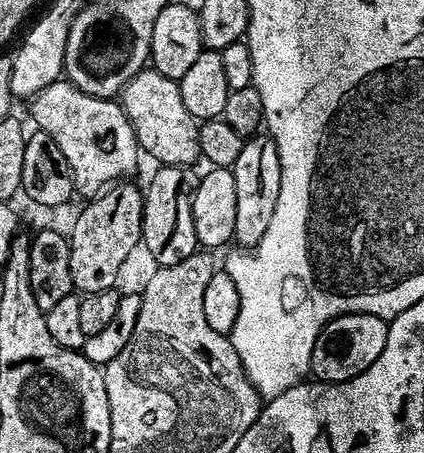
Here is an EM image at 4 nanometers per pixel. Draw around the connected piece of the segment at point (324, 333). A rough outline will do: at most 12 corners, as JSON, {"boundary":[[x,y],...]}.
{"boundary":[[362,312],[329,320],[310,373],[358,376],[383,354],[386,321]]}

